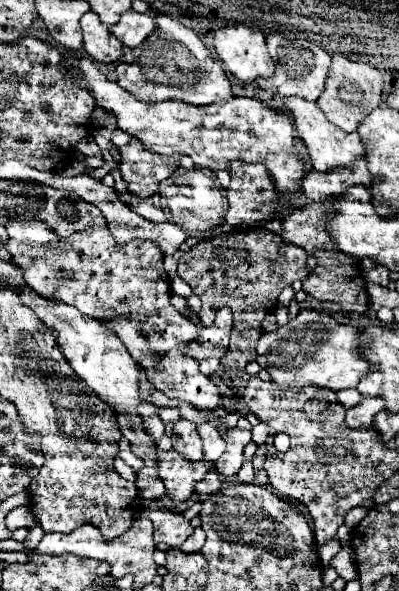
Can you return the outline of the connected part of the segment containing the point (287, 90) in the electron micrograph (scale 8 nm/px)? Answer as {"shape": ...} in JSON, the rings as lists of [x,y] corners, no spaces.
{"shape":[[[269,34],[267,36],[267,46],[269,46],[269,54],[275,56],[277,62],[277,70],[271,78],[259,78],[257,84],[275,96],[299,96],[305,98],[309,102],[317,102],[317,98],[323,92],[323,84],[325,78],[329,74],[331,68],[331,54],[327,54],[323,48],[315,46],[315,44],[307,44],[307,42],[299,42],[295,38],[295,34]]]}

